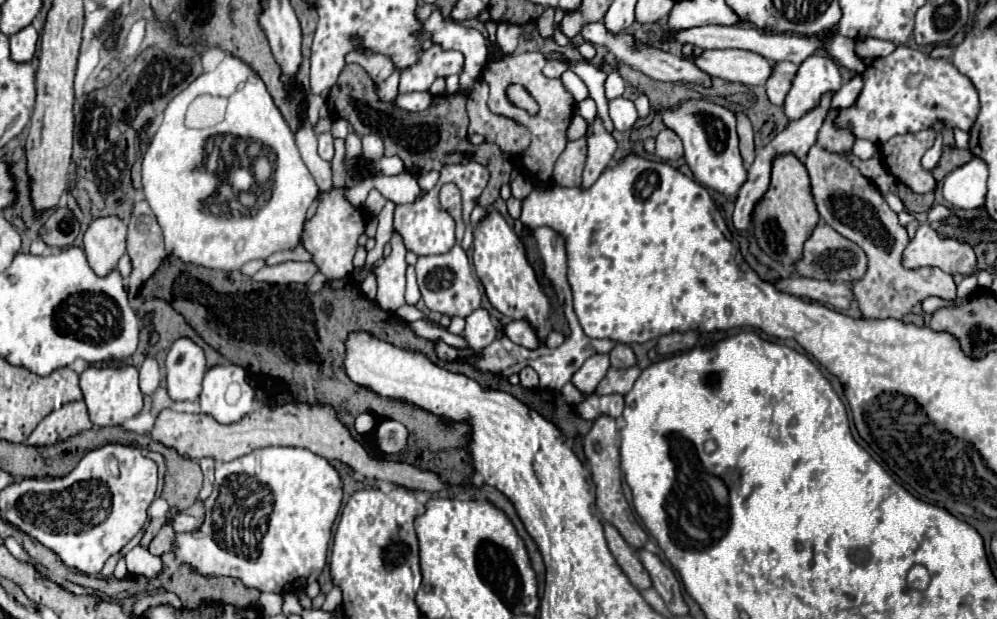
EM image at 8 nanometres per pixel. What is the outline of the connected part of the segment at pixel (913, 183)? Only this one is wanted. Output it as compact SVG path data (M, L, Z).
M934 129L896 135L880 145L882 163L900 183L908 185L912 191L930 193L938 183L932 173L922 167L922 155L932 147L934 139Z

